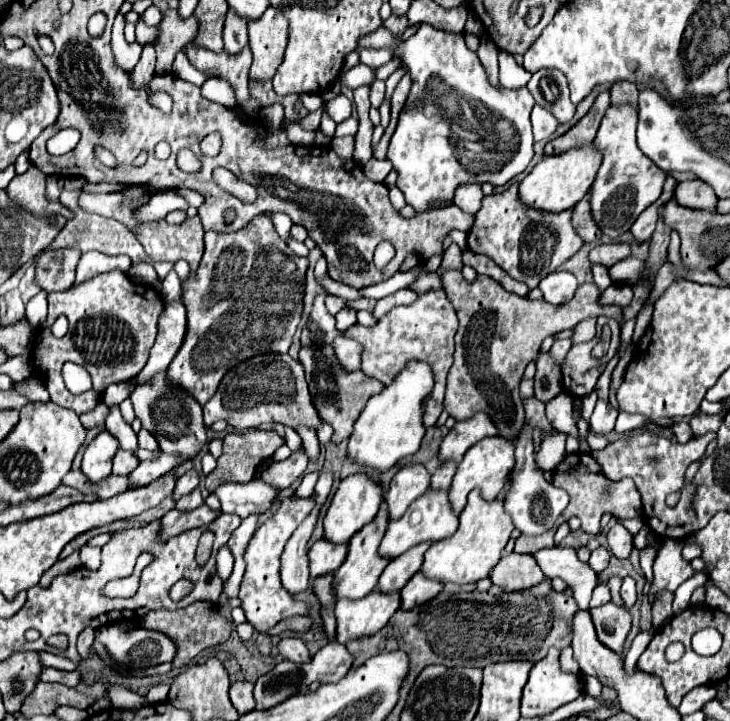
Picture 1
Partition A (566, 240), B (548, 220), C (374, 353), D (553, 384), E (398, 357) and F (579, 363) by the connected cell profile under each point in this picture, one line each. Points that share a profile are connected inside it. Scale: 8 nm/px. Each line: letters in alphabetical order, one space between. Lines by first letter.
A B
C E
D
F

